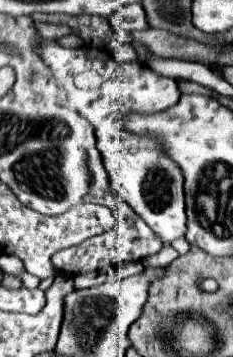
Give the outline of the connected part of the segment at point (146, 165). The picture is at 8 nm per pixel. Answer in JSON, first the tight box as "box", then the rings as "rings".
{"box":[34,39,184,243],"rings":[[[40,39],[38,45],[34,45],[34,51],[64,87],[70,107],[94,125],[98,151],[110,173],[112,189],[146,221],[150,229],[154,229],[154,233],[160,235],[162,243],[170,243],[184,235],[184,175],[180,165],[164,153],[158,139],[128,133],[122,125],[122,119],[130,113],[154,115],[176,105],[180,99],[176,79],[162,77],[138,61],[118,63],[112,53],[96,47],[66,49],[52,39]]]}

